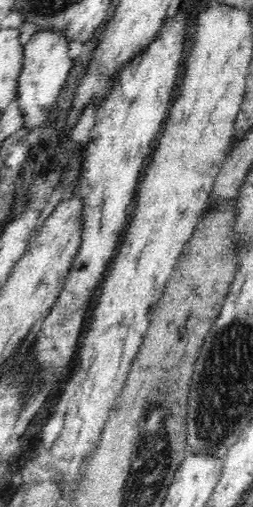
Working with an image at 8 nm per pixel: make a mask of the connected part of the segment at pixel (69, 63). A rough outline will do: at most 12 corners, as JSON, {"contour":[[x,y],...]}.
{"contour":[[55,31],[24,45],[16,88],[24,128],[40,130],[77,62]]}

